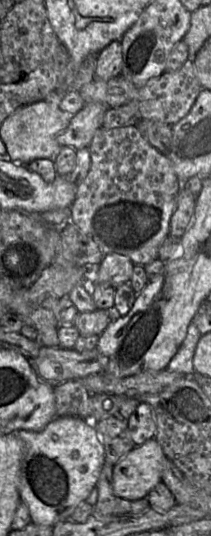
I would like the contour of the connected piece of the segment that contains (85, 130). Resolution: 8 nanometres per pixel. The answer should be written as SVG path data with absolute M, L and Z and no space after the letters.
M100 102L86 104L72 116L68 127L57 137L61 146L69 146L75 150L88 148L94 134L102 128L105 112L108 108Z

